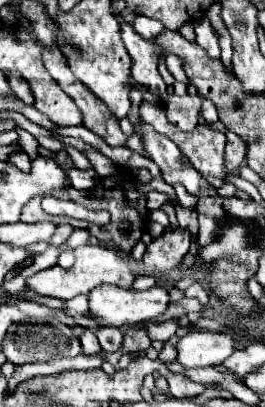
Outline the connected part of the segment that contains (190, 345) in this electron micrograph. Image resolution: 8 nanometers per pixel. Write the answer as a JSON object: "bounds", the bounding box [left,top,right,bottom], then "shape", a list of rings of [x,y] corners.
{"bounds":[177,331,235,367],"shape":[[[191,331],[177,343],[177,361],[183,367],[223,363],[235,351],[235,337],[227,333]]]}

